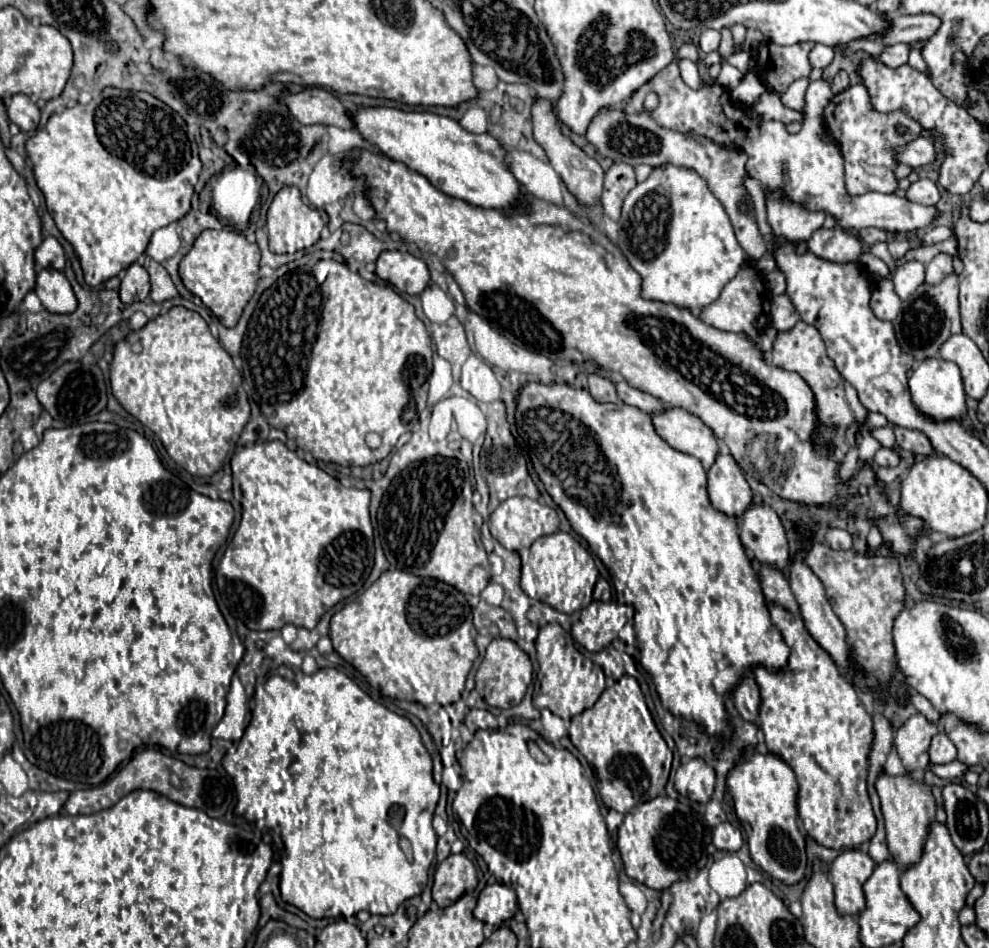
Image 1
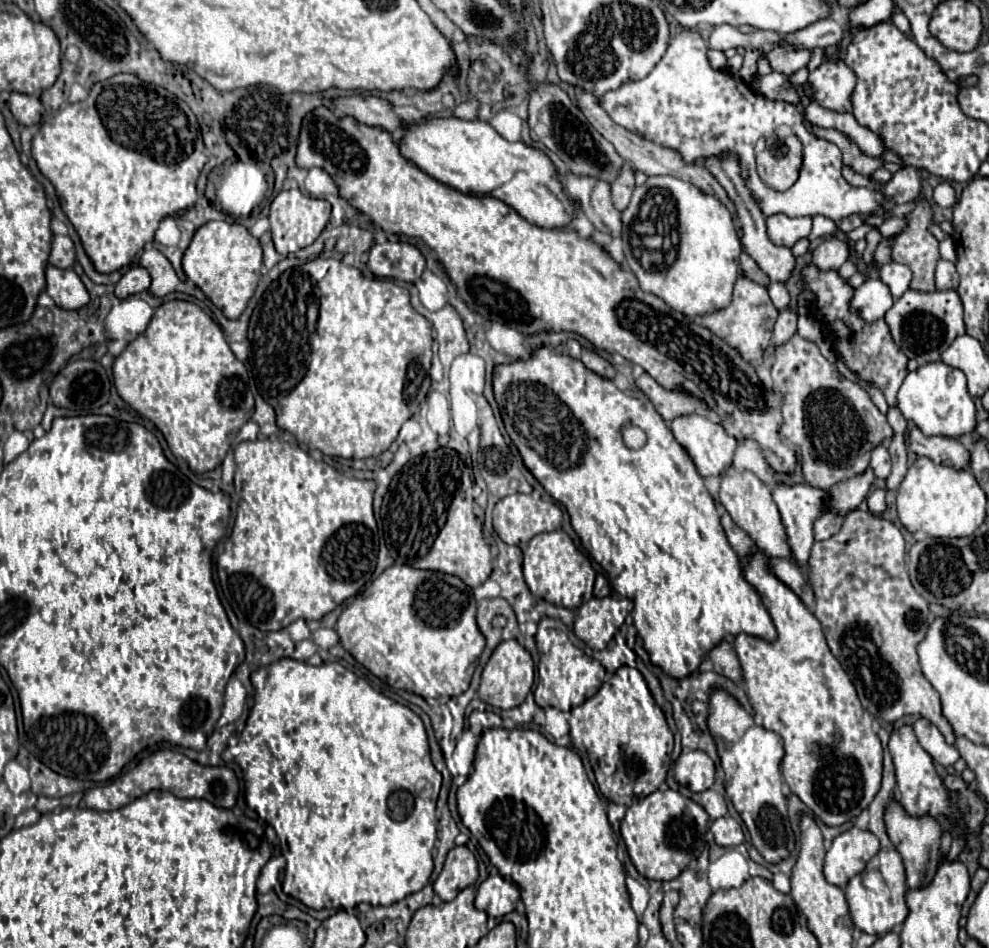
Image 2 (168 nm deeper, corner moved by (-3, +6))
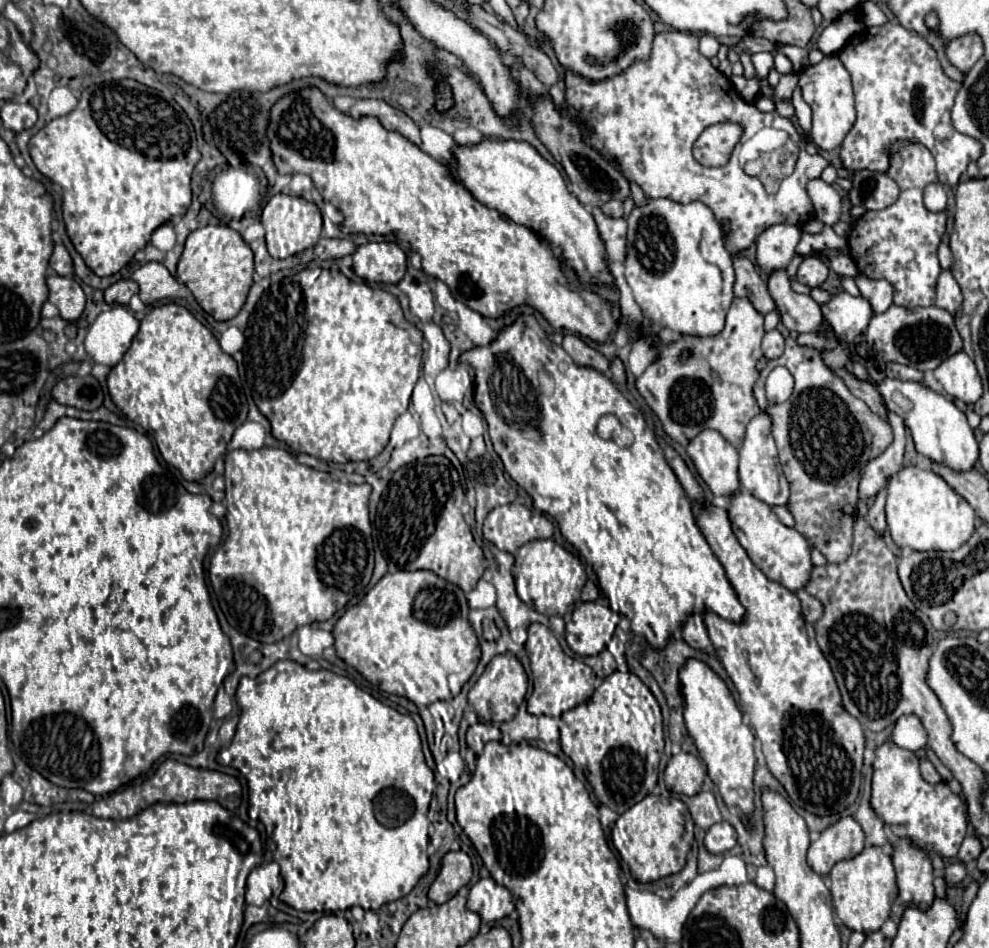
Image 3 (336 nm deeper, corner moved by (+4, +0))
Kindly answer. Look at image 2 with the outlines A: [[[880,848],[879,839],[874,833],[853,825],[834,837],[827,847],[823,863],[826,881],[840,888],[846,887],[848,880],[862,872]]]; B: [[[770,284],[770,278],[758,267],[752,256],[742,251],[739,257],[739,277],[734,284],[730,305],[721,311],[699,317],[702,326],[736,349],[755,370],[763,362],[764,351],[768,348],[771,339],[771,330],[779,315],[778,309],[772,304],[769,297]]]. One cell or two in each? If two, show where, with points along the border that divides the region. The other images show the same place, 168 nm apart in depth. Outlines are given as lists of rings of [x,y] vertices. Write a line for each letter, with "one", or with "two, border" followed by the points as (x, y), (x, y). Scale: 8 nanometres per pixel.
A: one
B: two, border (739, 274), (741, 273), (767, 288)

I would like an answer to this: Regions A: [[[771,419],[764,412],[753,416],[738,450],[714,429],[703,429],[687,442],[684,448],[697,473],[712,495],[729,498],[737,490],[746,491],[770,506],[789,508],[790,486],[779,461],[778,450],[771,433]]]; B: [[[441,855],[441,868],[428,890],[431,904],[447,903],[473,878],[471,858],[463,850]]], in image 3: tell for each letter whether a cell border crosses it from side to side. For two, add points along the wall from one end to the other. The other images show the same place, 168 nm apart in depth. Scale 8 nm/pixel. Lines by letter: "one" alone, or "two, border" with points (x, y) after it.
A: two, border (738, 450), (737, 475), (740, 489)
B: one

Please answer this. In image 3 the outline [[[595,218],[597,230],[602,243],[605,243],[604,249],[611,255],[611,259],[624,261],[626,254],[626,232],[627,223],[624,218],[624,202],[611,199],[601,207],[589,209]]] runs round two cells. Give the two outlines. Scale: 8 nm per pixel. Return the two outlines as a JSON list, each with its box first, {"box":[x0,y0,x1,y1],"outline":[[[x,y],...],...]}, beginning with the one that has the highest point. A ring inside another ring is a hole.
[{"box":[601,199,624,218],"outline":[[[611,199],[607,203],[604,203],[601,209],[609,217],[624,218],[624,202]]]},{"box":[589,207,627,261],"outline":[[[593,207],[589,209],[595,218],[597,230],[602,243],[605,243],[604,249],[611,255],[611,259],[616,261],[624,261],[626,254],[626,232],[627,223],[626,218],[609,217],[603,213],[601,207]]]}]

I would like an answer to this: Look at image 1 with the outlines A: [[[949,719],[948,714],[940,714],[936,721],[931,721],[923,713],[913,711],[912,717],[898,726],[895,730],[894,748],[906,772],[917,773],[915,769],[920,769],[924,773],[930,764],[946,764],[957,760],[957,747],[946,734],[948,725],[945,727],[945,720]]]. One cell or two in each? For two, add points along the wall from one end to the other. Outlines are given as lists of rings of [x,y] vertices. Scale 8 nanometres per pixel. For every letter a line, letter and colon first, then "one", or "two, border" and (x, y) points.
A: two, border (945, 732), (938, 732), (930, 740), (930, 745), (927, 749), (930, 763)

